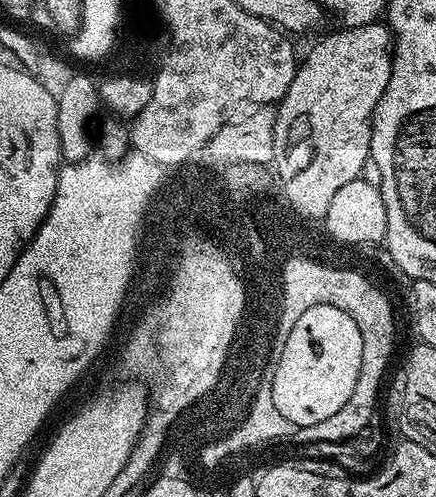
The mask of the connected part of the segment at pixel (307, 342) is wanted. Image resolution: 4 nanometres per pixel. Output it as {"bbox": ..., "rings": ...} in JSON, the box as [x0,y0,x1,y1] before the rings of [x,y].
{"bbox":[271,306,363,426],"rings":[[[311,306],[292,327],[287,340],[275,356],[274,380],[271,382],[271,395],[275,407],[295,426],[314,426],[336,414],[351,397],[355,382],[358,381],[359,366],[363,366],[363,338],[359,326],[343,310],[335,306]]]}

